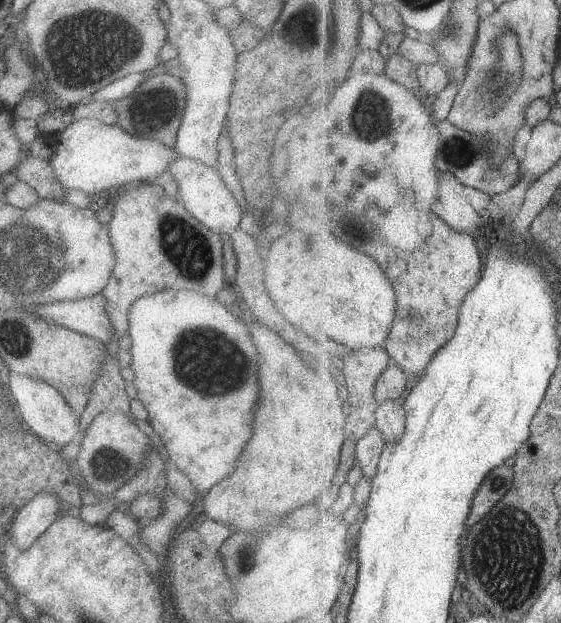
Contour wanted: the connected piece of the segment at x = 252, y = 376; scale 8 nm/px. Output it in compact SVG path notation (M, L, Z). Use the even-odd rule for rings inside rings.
M161 290L153 292L149 295L139 296L130 305L128 311L128 326L127 335L130 338L129 353L131 354L131 361L129 367L132 369L134 378L133 386L137 390L137 399L143 404L147 412L146 420L144 421L145 428L151 432L159 444L161 452L165 460L170 461L175 467L182 471L187 479L191 482L191 486L195 488L197 492L197 498L194 503L198 501L199 496L204 496L209 488L215 486L215 484L228 476L232 468L234 468L234 462L236 462L236 456L241 453L244 442L250 438L250 416L252 416L252 408L256 404L256 398L258 398L258 386L256 386L256 350L250 342L250 336L244 328L244 324L232 316L220 302L216 302L216 299L211 296L204 296L199 292L187 291L187 290Z

